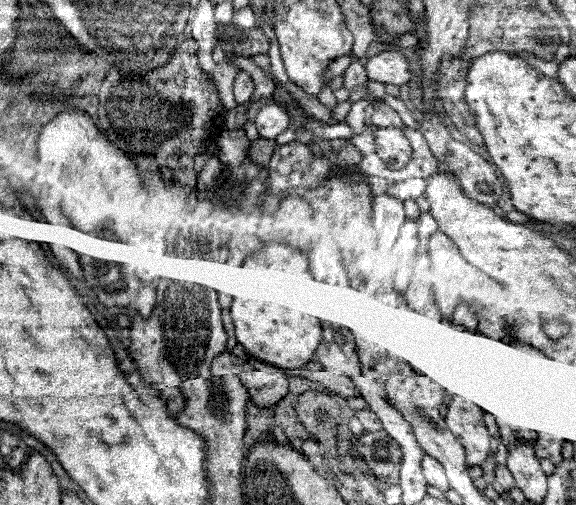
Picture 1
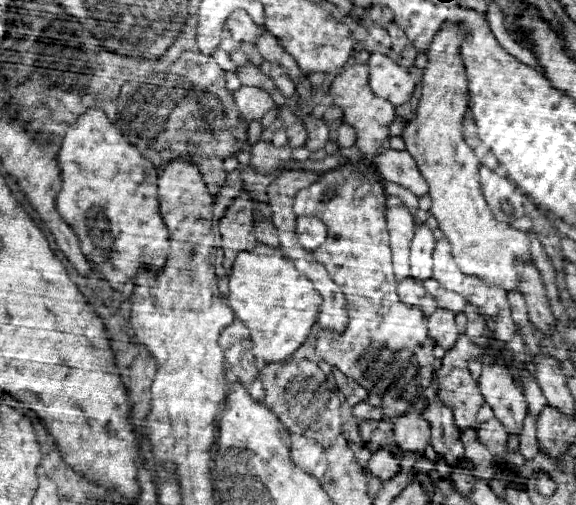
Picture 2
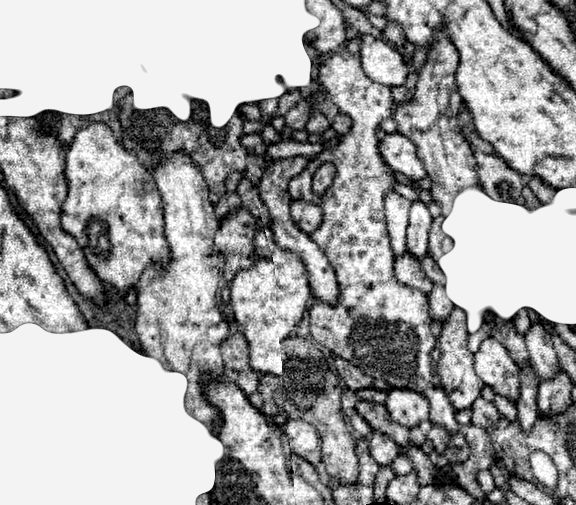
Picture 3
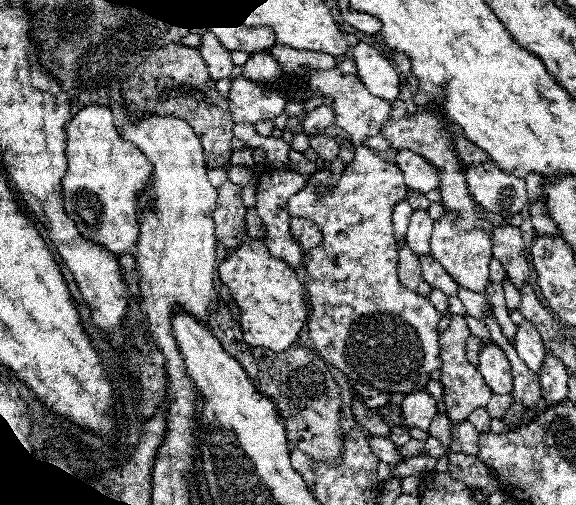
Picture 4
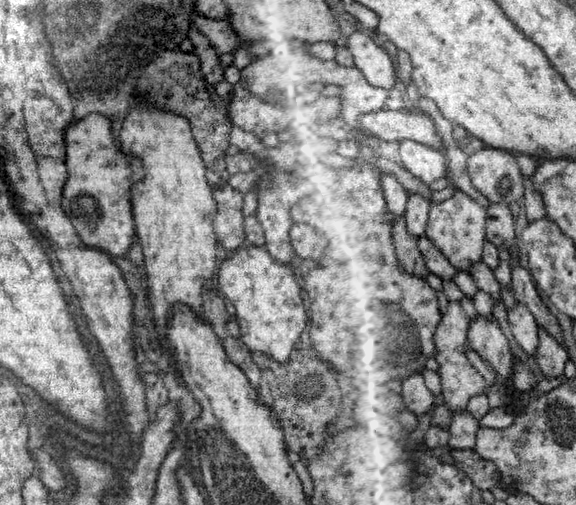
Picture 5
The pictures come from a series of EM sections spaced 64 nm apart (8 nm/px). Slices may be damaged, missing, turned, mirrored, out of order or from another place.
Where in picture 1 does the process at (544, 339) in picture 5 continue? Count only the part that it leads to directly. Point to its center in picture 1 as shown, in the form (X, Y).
(574, 499)

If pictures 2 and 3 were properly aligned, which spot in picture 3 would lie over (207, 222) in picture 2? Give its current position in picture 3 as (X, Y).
(210, 238)

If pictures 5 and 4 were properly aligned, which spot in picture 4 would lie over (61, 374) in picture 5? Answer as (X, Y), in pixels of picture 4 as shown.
(60, 366)

